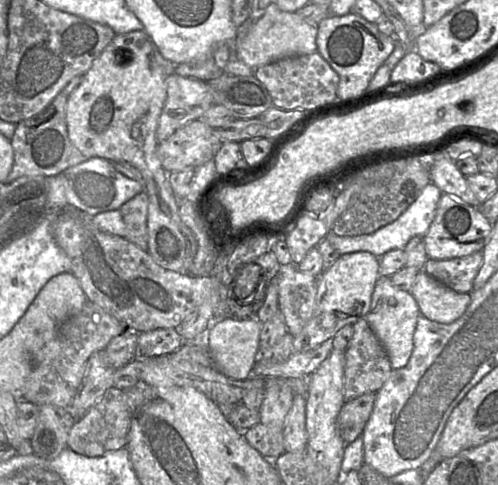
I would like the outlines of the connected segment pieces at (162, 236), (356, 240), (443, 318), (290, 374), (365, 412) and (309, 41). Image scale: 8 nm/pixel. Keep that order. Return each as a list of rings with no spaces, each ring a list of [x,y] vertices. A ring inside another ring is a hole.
[[[136,30],[123,34],[116,34],[112,41],[106,46],[106,48],[101,52],[101,54],[93,61],[90,69],[83,75],[81,83],[79,86],[68,96],[66,104],[66,122],[68,129],[68,136],[73,143],[73,145],[78,148],[86,159],[92,157],[99,157],[111,162],[124,161],[135,166],[142,174],[144,179],[144,190],[149,199],[148,215],[147,215],[147,253],[152,257],[154,262],[161,266],[162,268],[178,273],[189,273],[190,267],[193,263],[194,257],[197,253],[197,241],[194,237],[192,231],[182,222],[179,215],[180,203],[175,197],[171,185],[168,180],[168,173],[163,169],[161,163],[157,156],[157,139],[156,139],[156,129],[158,125],[159,116],[163,109],[166,95],[166,77],[164,68],[156,61],[155,58],[155,48],[150,36],[144,30]],[[122,55],[128,60],[126,62],[121,62],[119,56]]]
[[[430,182],[423,188],[417,199],[392,223],[389,223],[367,235],[338,236],[330,231],[325,238],[341,255],[367,251],[376,257],[381,257],[386,252],[393,249],[404,250],[411,238],[415,236],[424,237],[426,235],[433,219],[435,218],[442,193],[443,192],[436,185]]]
[[[419,270],[409,292],[417,301],[422,315],[443,324],[459,319],[471,303],[470,293],[456,292],[424,270]]]
[[[332,340],[325,341],[312,350],[292,353],[282,363],[256,362],[254,366],[255,378],[297,378],[309,377],[328,357],[332,347]]]
[[[367,393],[343,404],[337,417],[337,427],[345,444],[362,435],[372,413],[375,397],[376,393]]]
[[[270,3],[261,16],[252,21],[251,28],[236,45],[234,56],[255,69],[271,62],[317,51],[317,25],[304,21],[295,12],[281,10]]]

